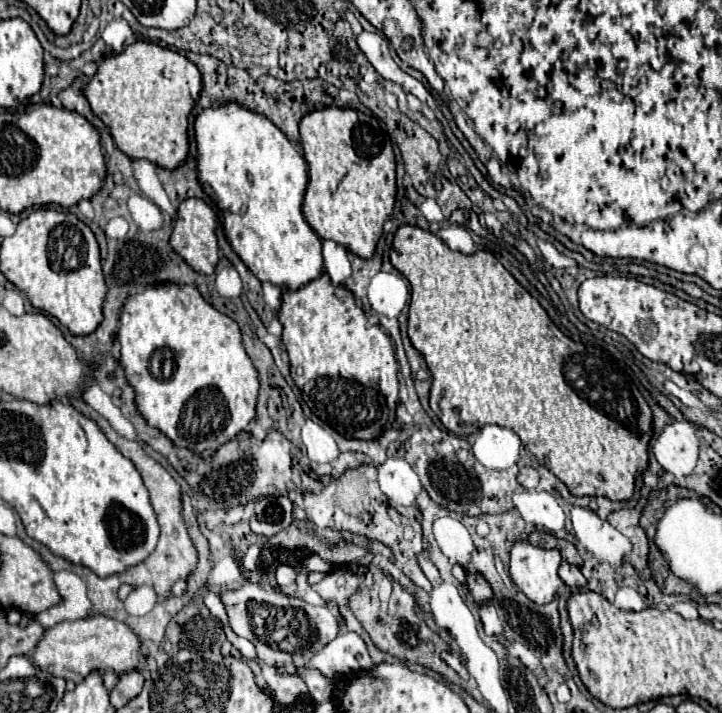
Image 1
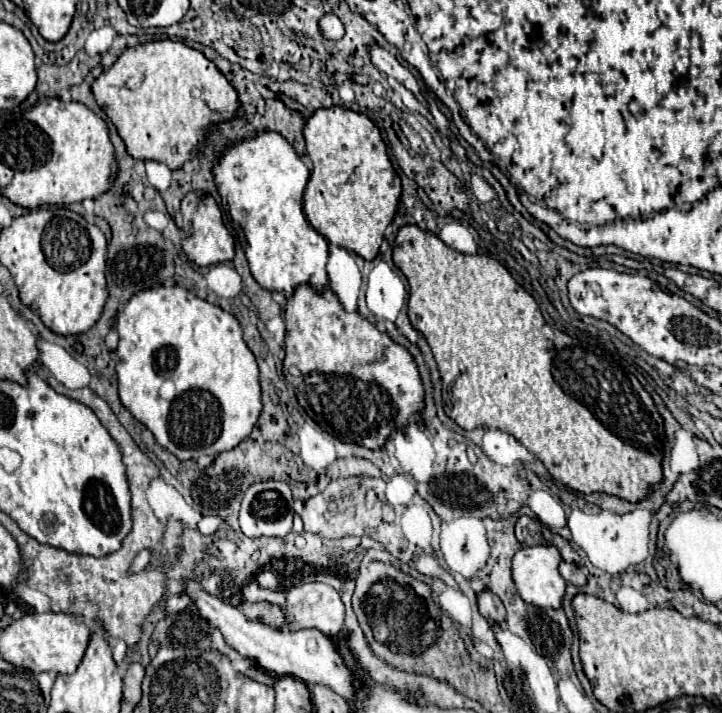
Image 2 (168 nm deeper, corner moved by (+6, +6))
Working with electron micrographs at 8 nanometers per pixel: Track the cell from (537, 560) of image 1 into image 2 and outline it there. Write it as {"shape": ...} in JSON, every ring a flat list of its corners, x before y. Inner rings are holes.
{"shape":[[538,545,538,547,522,547,514,559,512,559,512,577,518,589,518,595,534,605,534,607,542,607,542,609,560,609,562,607,562,599,566,593,566,581,562,579,562,575,558,573,558,565,560,565,562,557,558,553,556,547,550,545]]}

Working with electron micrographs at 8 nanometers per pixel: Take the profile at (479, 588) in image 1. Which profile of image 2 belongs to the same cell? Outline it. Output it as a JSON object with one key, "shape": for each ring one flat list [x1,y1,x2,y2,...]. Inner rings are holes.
{"shape":[[484,591,478,593,478,607,482,617,490,623,490,625,498,625,506,619,506,609,502,605,502,601,498,599,498,595,494,595,492,591]]}

